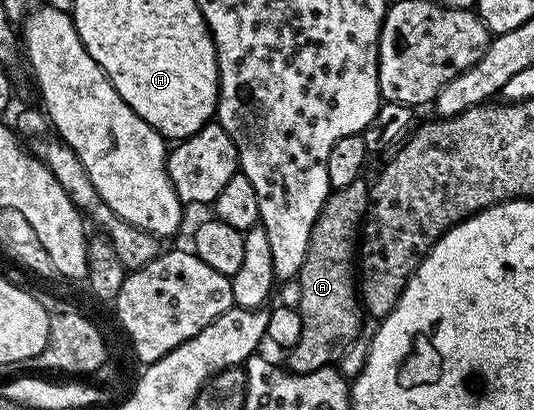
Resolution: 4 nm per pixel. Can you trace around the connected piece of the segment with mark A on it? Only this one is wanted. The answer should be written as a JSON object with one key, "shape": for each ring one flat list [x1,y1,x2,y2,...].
{"shape":[[360,177,344,188,331,191,311,228,306,260,296,277,301,293,297,306,301,338,286,356,287,365,293,371,309,374,339,363,360,334,364,312,358,297,357,250,370,190,369,181]]}

